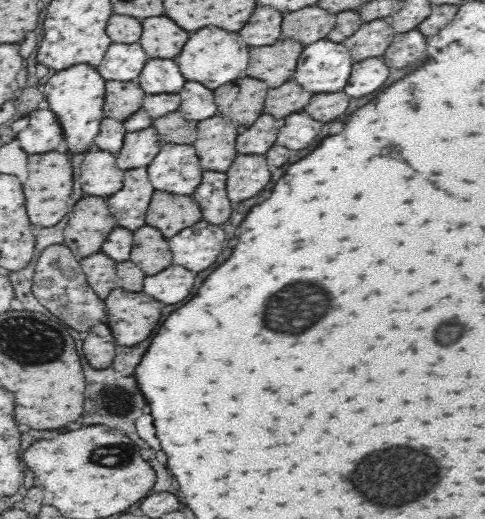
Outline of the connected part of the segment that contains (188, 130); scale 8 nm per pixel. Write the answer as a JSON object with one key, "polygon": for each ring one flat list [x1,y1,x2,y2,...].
{"polygon":[[177,110,173,114,153,119,152,125,159,130,165,142,183,142,190,145,197,140,197,122,187,122]]}

